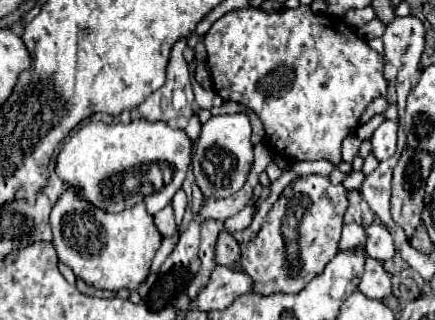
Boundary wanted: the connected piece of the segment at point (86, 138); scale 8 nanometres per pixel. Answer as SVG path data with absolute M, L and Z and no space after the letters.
M141 118L129 124L107 124L103 120L91 120L77 128L65 140L55 160L55 172L67 186L75 188L81 200L105 212L117 214L133 208L139 198L129 192L127 198L123 198L123 194L119 194L119 198L107 198L107 194L103 194L103 178L115 178L115 174L123 174L123 170L135 170L135 166L151 166L151 162L159 162L163 188L153 190L151 194L147 194L147 198L143 198L147 212L157 214L171 202L173 194L181 188L191 162L191 150L193 146L187 134L183 130L173 130L167 122L147 122Z

